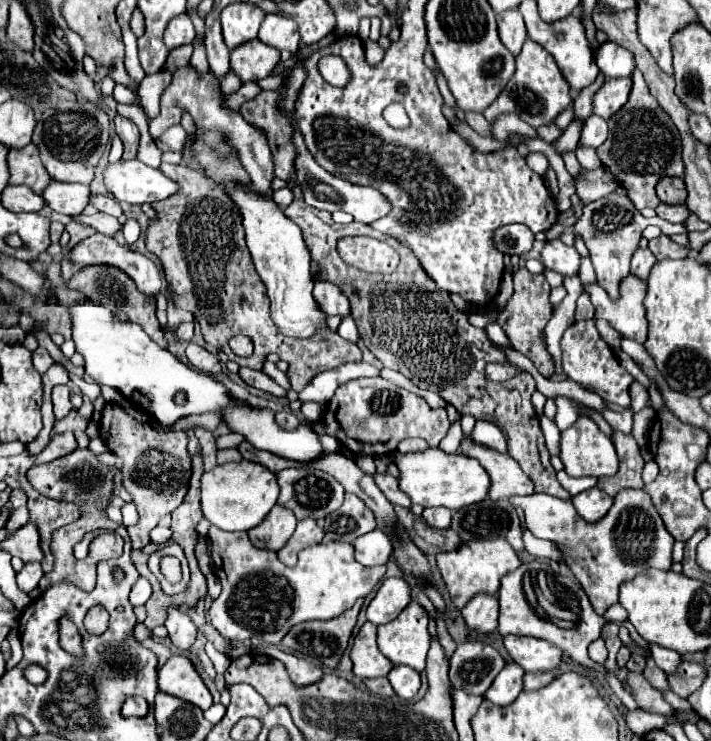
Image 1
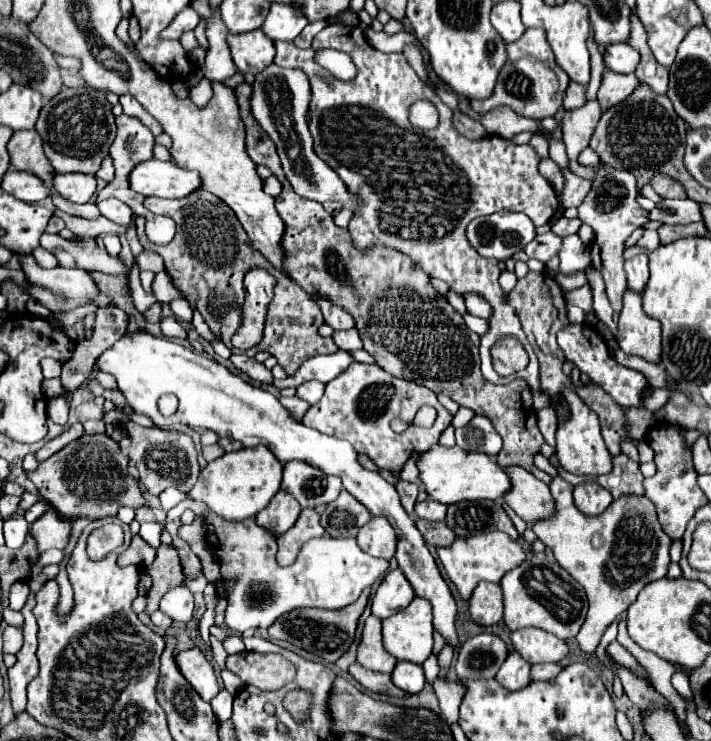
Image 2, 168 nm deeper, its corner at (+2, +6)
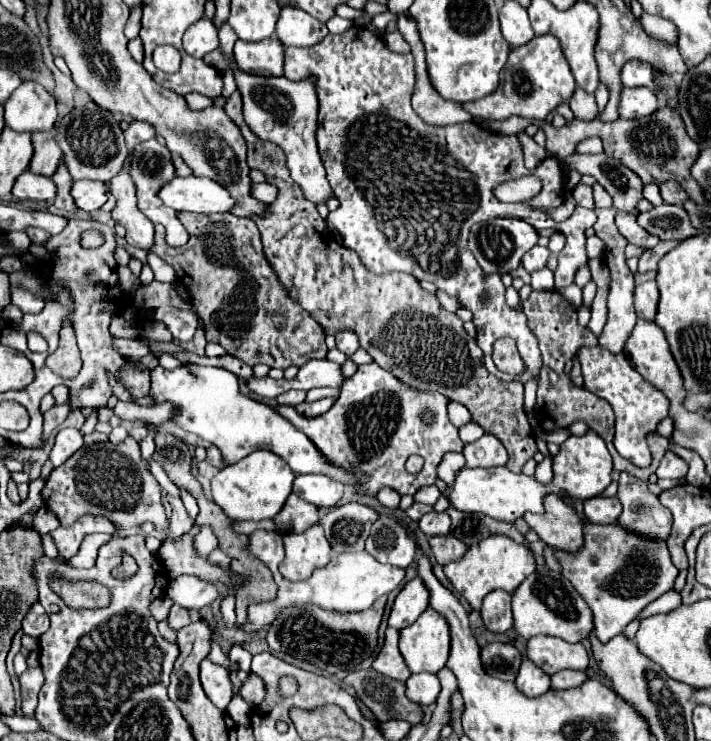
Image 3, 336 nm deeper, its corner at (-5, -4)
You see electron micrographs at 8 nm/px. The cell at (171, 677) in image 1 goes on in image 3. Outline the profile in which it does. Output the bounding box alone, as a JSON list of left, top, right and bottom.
[200,659,232,709]

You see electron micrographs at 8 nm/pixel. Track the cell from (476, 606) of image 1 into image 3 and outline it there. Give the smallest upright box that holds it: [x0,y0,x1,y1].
[482,591,512,633]

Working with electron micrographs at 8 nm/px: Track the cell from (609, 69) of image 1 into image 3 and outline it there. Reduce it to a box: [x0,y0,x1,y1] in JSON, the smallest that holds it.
[620,59,654,87]

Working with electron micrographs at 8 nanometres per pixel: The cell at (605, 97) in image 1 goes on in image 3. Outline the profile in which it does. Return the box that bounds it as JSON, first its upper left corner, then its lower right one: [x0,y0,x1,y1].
[618,87,658,119]

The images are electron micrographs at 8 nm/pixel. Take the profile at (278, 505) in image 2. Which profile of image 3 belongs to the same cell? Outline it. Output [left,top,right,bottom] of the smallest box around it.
[272,493,320,533]

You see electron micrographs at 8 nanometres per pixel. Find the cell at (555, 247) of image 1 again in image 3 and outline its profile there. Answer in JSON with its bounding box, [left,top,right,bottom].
[522,247,550,271]

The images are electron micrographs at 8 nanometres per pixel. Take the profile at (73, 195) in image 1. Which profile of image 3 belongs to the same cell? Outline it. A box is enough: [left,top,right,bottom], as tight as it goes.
[72,181,106,211]

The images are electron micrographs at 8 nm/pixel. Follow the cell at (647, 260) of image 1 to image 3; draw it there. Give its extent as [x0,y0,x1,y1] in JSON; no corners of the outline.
[634,281,658,319]

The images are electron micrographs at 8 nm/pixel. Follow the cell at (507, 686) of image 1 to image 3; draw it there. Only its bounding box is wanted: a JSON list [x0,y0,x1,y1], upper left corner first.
[516,659,550,697]

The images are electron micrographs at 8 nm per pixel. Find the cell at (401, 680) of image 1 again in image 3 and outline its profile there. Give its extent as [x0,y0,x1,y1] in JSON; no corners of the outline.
[406,673,440,705]

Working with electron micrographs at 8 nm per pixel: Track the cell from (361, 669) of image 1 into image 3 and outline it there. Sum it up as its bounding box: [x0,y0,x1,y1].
[372,627,410,683]

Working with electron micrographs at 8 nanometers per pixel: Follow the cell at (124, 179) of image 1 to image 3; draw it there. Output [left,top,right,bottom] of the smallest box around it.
[160,177,234,213]

